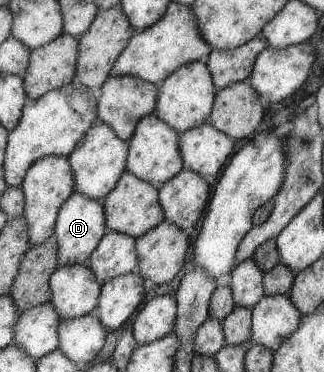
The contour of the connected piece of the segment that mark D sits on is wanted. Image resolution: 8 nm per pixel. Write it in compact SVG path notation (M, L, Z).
M78 191L73 193L61 207L55 227L55 237L59 241L60 266L88 264L90 256L110 231L103 201L97 200Z

